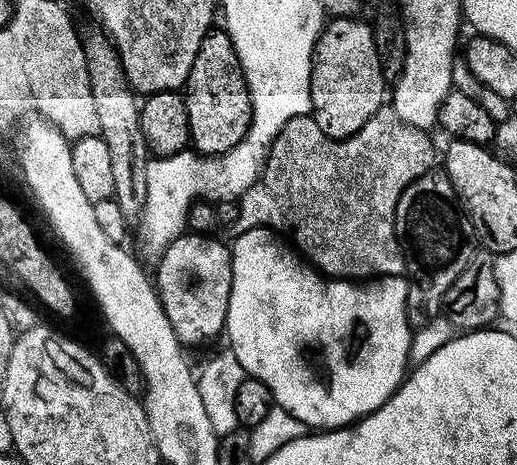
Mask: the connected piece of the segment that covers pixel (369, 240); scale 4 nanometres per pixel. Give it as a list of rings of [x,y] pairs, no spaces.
[[[390,104],[377,110],[368,124],[350,138],[330,138],[320,132],[320,124],[316,124],[310,114],[296,116],[284,124],[270,145],[262,173],[252,188],[242,193],[238,218],[232,224],[233,233],[239,235],[257,226],[265,226],[289,239],[323,275],[331,278],[369,280],[379,276],[405,275],[406,255],[402,253],[398,233],[394,230],[394,213],[404,188],[430,173],[435,165],[434,142],[430,136],[427,131],[400,120]]]

